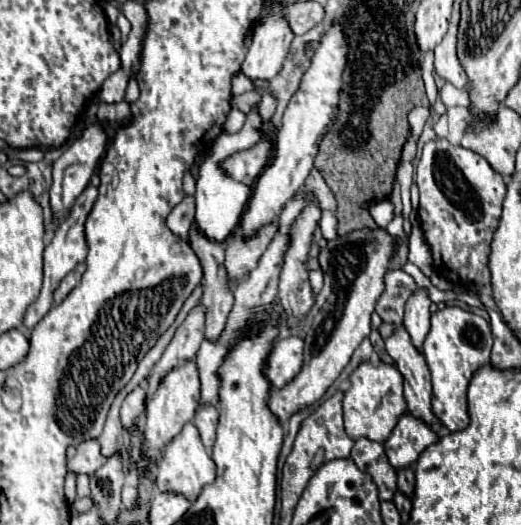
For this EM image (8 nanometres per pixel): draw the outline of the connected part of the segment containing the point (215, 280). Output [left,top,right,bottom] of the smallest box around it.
[188,227,234,343]

